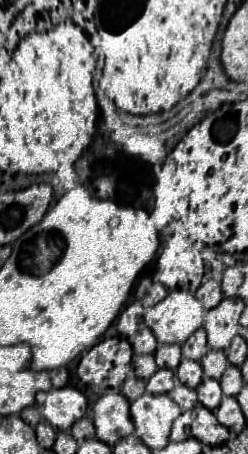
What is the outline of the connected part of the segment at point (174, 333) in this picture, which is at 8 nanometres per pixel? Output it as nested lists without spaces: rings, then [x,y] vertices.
[[[173,290],[165,300],[145,312],[143,322],[161,344],[183,344],[203,326],[205,312],[201,300],[191,292]]]

